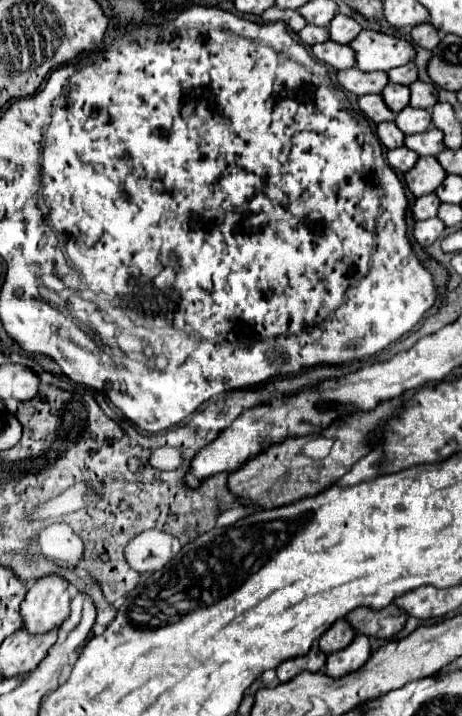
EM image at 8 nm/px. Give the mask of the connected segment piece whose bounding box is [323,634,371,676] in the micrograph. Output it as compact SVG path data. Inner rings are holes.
M357 634L355 640L347 648L327 656L327 664L325 664L323 672L329 676L345 676L349 672L359 670L369 660L369 656L371 656L369 636Z

